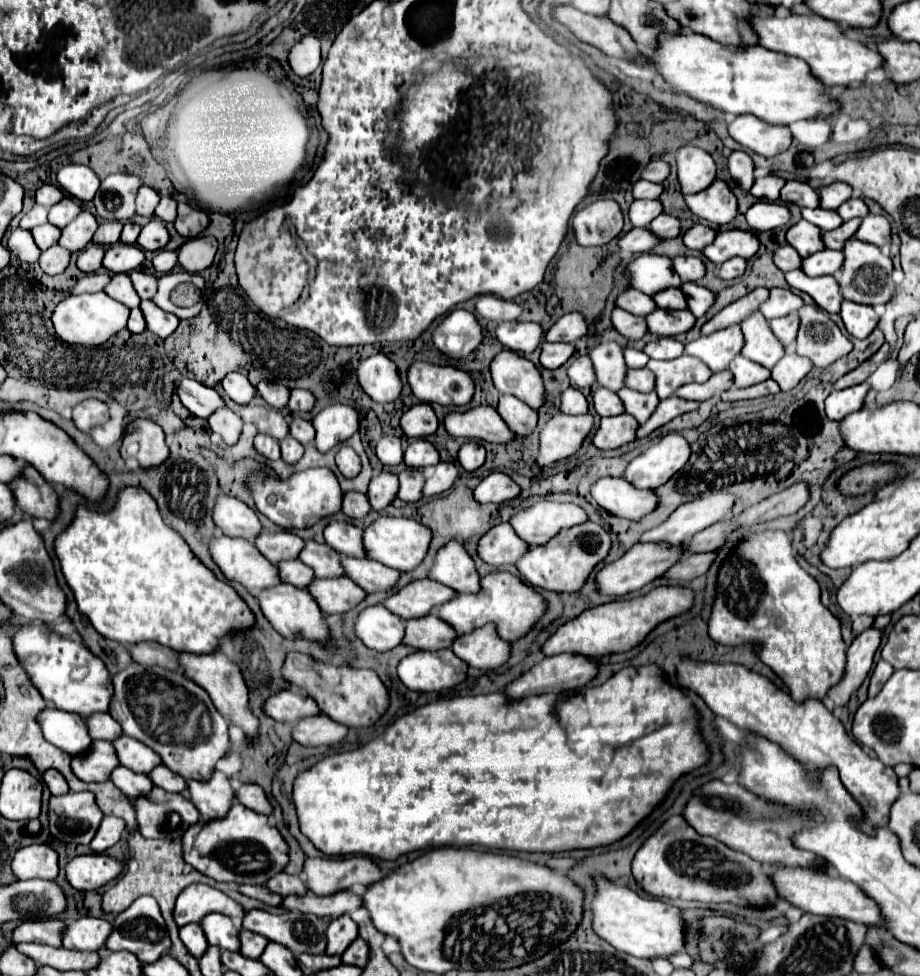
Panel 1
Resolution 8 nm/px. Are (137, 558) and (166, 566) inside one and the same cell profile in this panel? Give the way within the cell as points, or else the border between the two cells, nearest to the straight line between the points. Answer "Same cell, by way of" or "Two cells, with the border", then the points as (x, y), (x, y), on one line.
Same cell, by way of (151, 562)

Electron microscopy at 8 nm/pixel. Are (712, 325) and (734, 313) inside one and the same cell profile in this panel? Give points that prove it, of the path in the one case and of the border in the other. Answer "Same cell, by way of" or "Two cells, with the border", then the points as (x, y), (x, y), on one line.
Same cell, by way of (723, 318)

